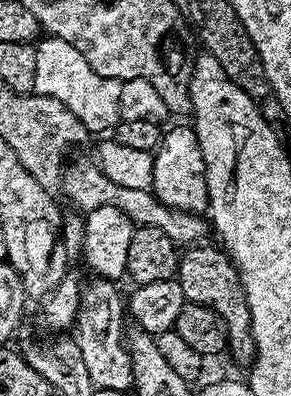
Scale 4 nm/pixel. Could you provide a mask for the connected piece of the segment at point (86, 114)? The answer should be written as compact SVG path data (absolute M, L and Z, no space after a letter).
M48 35L37 42L34 91L62 101L91 134L116 127L120 118L122 85L123 82L114 77L101 77L93 72L85 56L66 40Z

